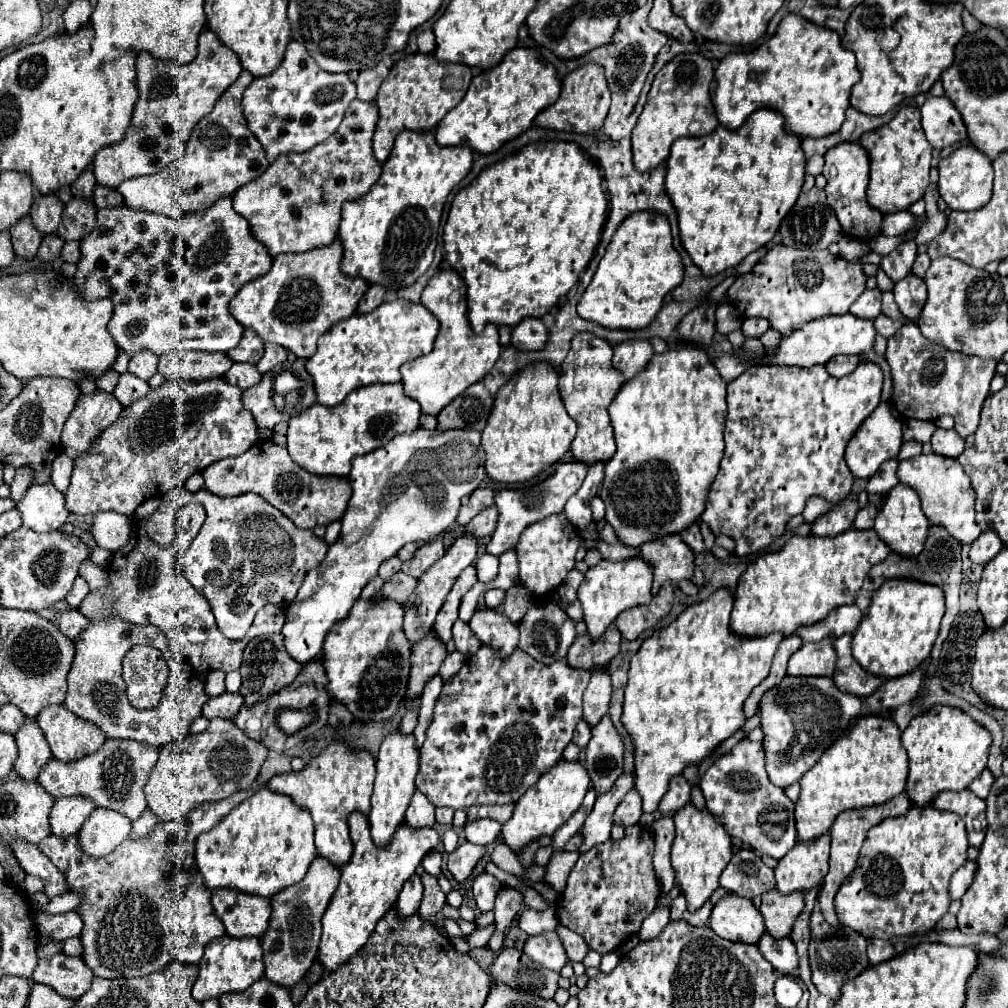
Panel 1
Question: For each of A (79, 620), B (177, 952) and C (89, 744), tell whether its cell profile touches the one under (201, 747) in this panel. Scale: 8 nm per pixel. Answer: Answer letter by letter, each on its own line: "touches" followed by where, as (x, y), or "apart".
A: apart
B: touches (204, 802)
C: apart

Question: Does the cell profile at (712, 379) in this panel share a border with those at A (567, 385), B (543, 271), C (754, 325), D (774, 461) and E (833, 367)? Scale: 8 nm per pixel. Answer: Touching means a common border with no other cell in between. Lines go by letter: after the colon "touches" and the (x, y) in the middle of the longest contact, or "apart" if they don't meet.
A: touches (611, 423)
B: apart
C: apart
D: touches (722, 452)
E: apart

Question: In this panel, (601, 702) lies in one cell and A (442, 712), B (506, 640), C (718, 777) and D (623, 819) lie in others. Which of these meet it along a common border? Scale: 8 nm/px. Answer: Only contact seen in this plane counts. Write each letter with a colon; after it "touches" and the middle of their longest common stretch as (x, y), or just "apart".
A: touches (583, 693)
B: apart
C: apart
D: apart

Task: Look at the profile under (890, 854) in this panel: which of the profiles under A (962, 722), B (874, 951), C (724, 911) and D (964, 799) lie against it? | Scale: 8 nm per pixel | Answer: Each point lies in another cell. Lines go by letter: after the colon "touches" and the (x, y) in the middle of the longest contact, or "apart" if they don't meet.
A: touches (921, 806)
B: touches (881, 938)
C: apart
D: touches (959, 816)

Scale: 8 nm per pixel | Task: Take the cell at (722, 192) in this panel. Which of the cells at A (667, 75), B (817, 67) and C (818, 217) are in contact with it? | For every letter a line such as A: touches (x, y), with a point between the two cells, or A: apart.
A: touches (688, 136)
B: touches (754, 112)
C: touches (789, 211)

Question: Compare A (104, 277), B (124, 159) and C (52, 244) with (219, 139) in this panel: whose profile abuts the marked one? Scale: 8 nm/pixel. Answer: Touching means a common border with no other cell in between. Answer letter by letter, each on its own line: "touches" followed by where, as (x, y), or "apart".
A: touches (171, 216)
B: touches (210, 110)
C: apart

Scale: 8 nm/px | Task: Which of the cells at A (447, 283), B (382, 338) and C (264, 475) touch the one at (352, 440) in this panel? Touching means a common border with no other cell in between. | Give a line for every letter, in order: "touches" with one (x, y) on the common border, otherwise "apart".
A: touches (411, 396)
B: touches (357, 388)
C: touches (307, 470)

